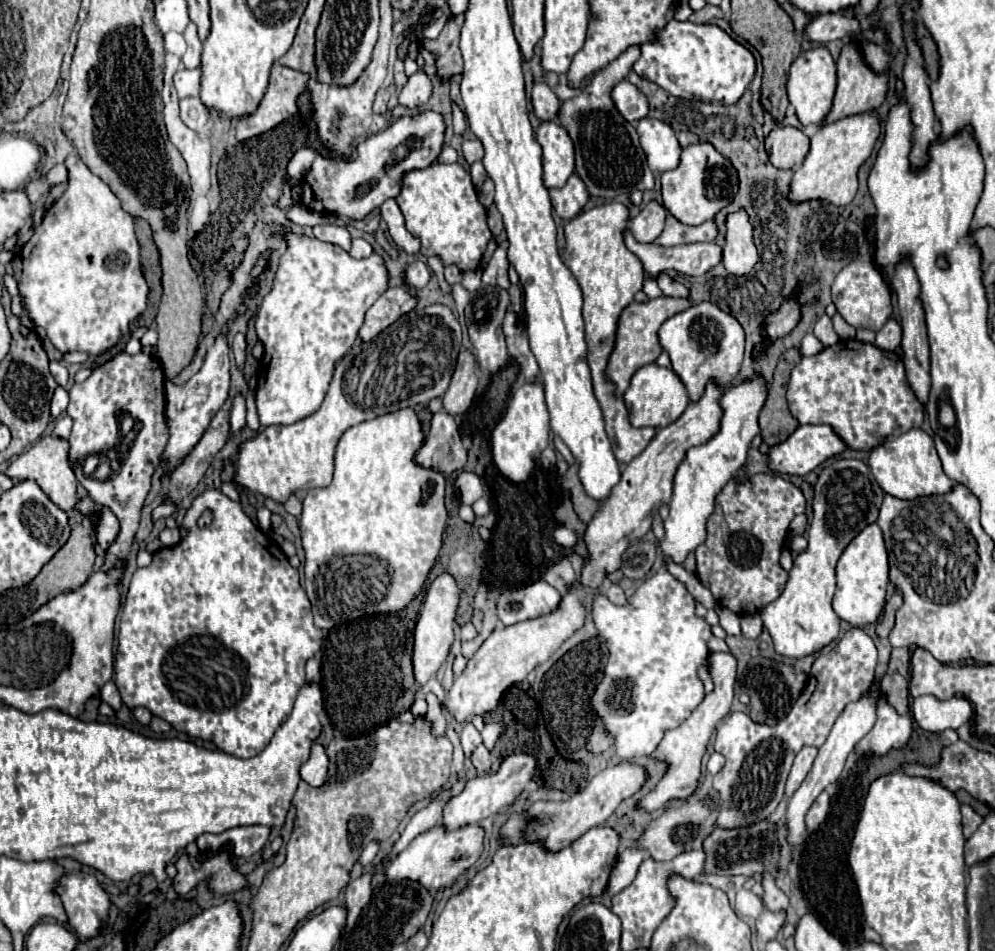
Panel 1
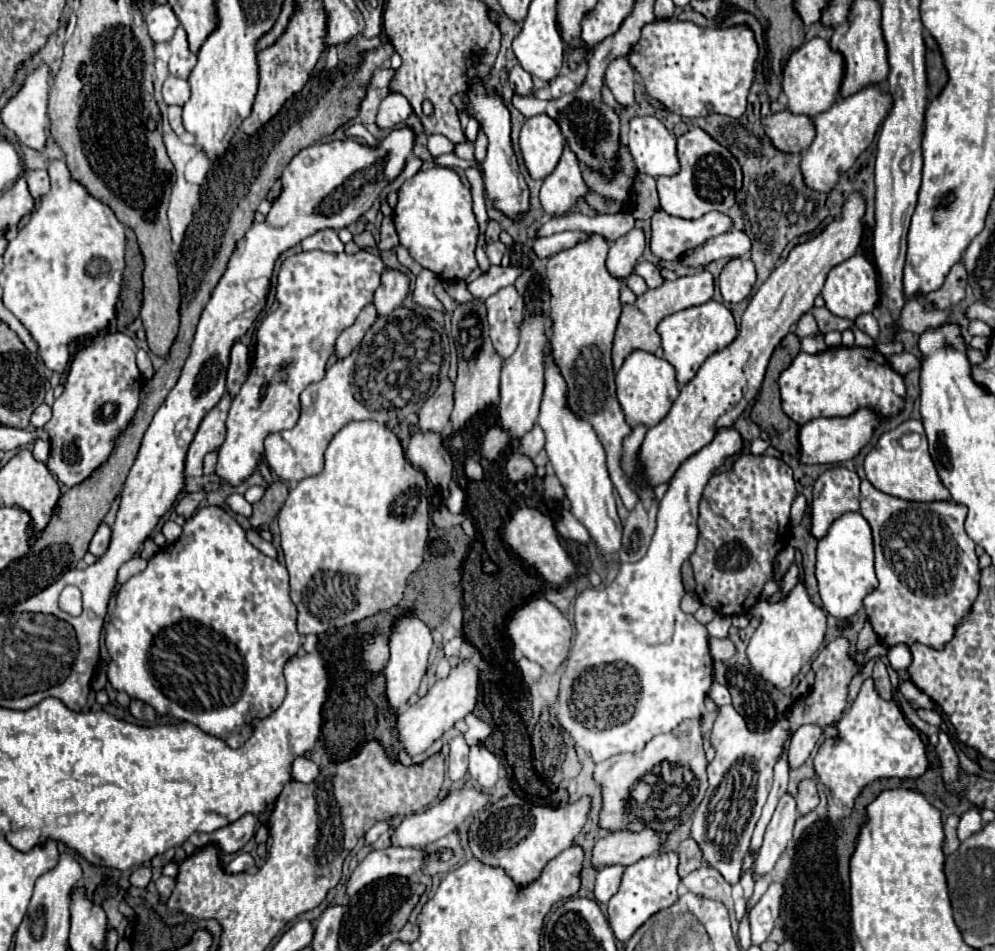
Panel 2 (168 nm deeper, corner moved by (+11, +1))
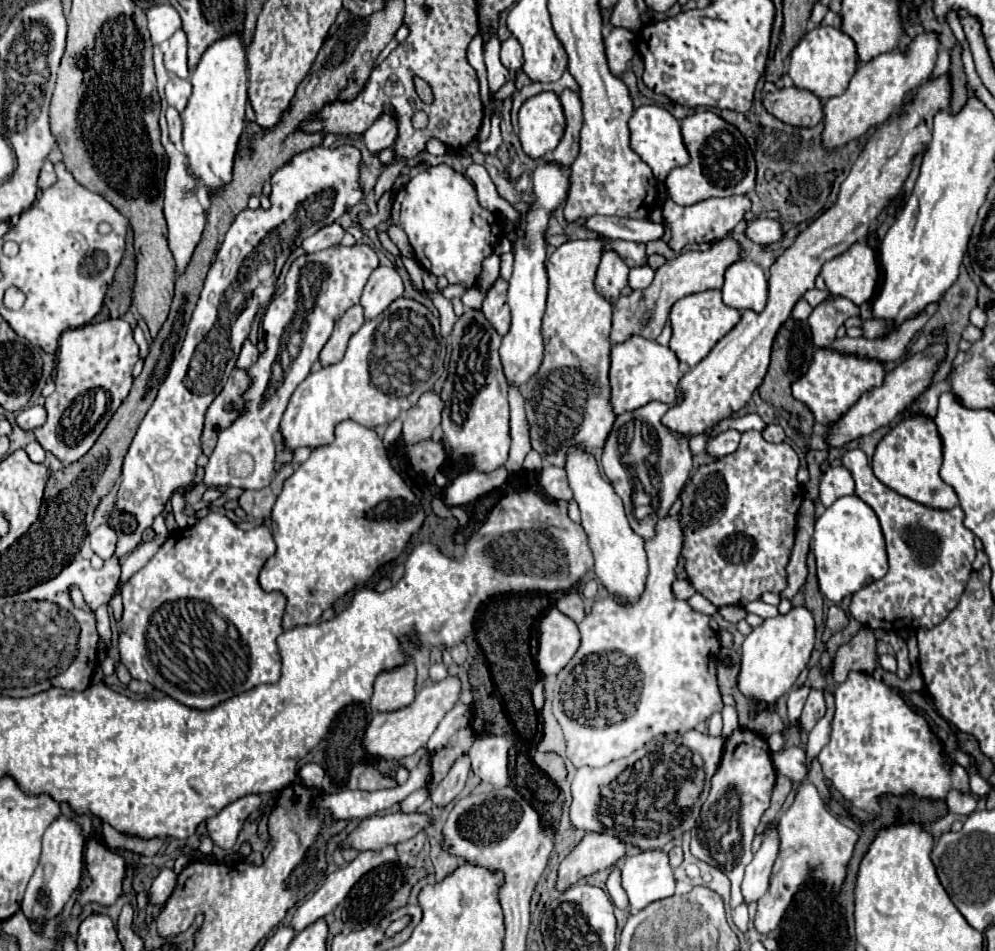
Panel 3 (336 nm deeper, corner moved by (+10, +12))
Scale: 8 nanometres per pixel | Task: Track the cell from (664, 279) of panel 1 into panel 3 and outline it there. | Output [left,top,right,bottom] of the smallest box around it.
[605,239,647,267]

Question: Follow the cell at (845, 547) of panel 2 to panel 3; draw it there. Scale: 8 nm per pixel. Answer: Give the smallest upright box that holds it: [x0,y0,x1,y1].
[811,495,887,603]

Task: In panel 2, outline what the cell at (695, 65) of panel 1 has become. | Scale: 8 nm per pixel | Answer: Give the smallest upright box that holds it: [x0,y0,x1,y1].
[628,20,758,118]

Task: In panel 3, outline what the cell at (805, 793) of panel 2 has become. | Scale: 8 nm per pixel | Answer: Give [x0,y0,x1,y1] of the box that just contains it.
[773,747,807,783]

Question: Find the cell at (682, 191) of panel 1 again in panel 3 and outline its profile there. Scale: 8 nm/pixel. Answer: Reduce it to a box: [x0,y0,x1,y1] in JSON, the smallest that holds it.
[665,111,755,205]

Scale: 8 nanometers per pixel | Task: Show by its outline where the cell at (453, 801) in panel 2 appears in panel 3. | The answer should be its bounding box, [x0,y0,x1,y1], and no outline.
[345,811,431,851]

